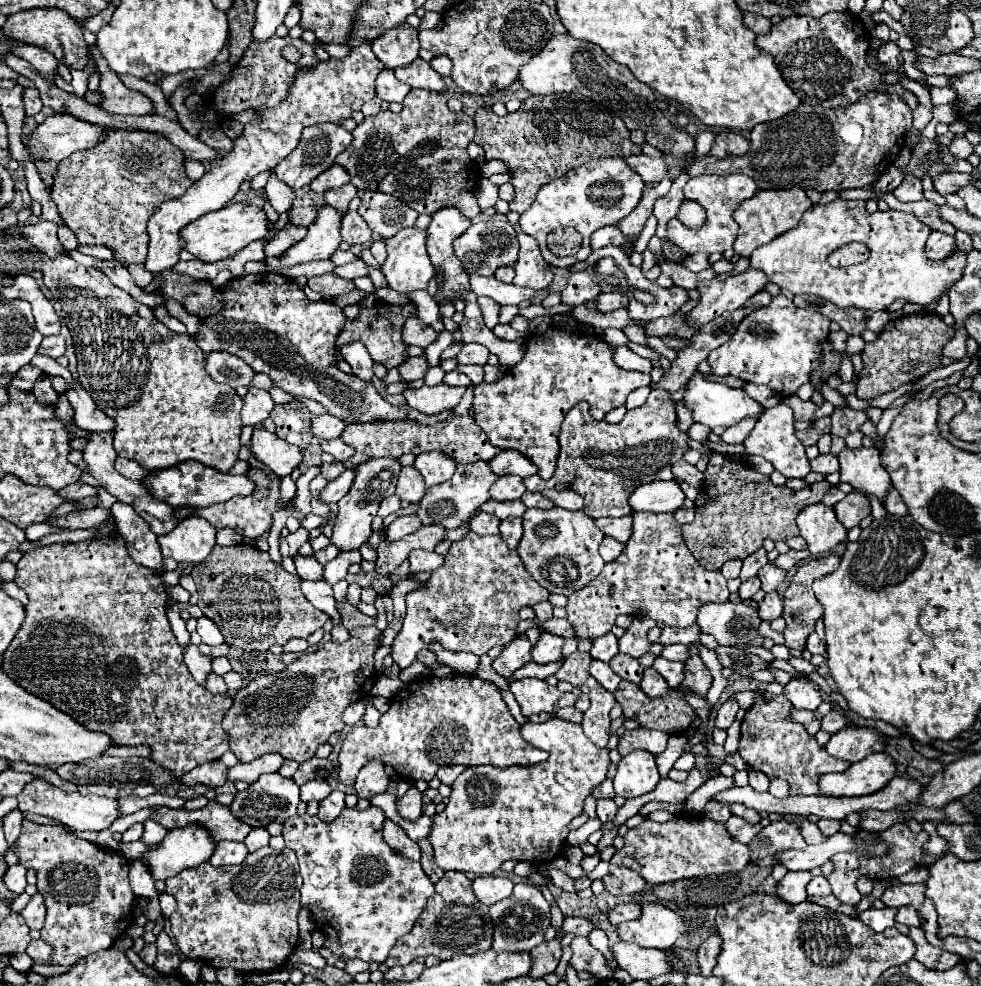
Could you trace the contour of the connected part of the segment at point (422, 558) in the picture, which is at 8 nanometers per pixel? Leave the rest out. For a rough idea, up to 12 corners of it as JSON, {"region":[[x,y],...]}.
{"region":[[416,549],[408,557],[410,571],[434,571],[444,557]]}

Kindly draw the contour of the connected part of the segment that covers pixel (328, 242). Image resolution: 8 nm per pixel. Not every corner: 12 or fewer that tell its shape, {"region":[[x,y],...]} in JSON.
{"region":[[318,209],[308,235],[268,269],[328,259],[342,241],[342,211]]}

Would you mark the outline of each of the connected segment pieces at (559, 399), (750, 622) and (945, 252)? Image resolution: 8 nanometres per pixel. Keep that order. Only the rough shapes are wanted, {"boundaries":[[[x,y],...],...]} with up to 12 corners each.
{"boundaries":[[[550,325],[474,387],[476,423],[548,481],[566,413],[600,421],[650,375]],[[706,603],[696,623],[720,645],[746,647],[760,617],[748,603]],[[932,231],[926,255],[940,261],[956,251],[954,235]]]}

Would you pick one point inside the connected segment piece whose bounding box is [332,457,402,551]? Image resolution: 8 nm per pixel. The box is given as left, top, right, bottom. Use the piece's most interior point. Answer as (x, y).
(375, 478)

